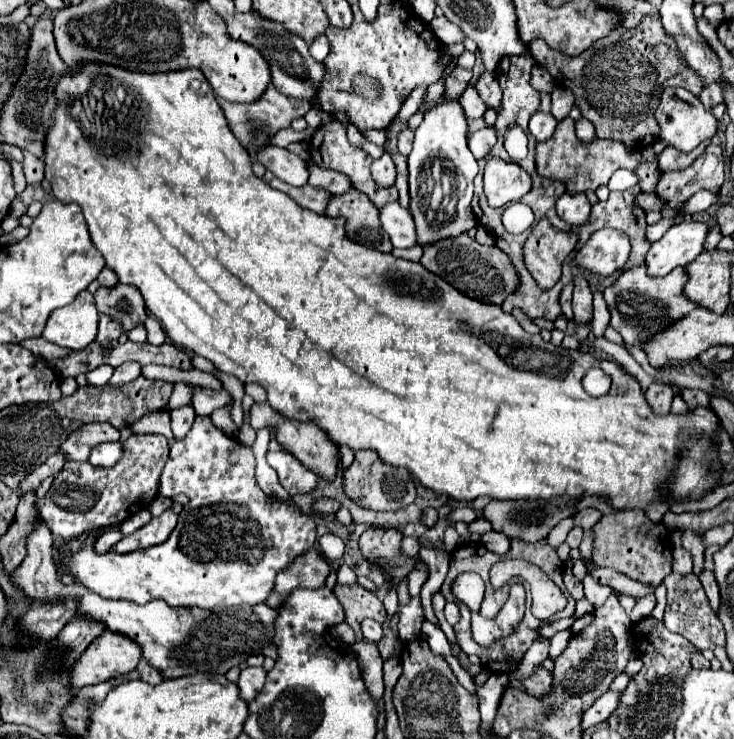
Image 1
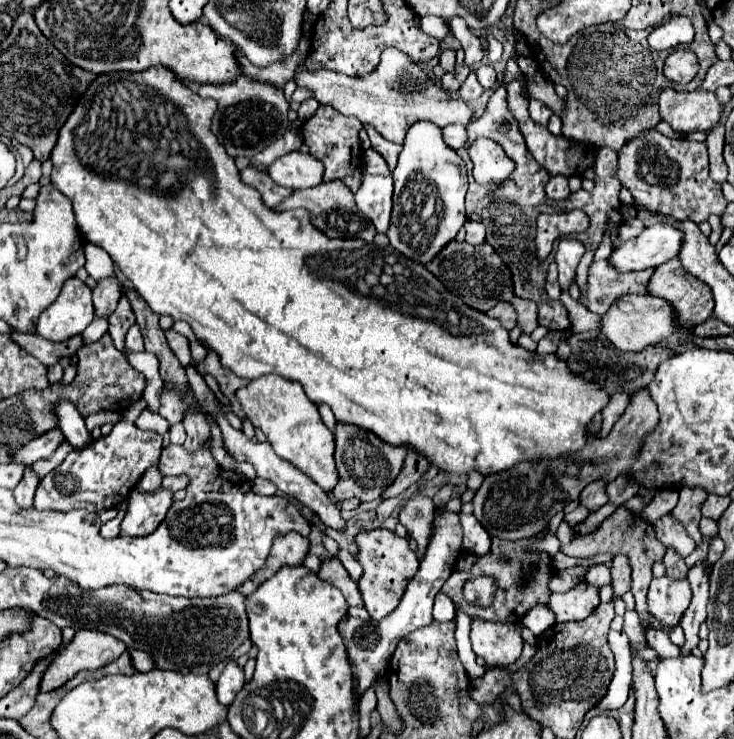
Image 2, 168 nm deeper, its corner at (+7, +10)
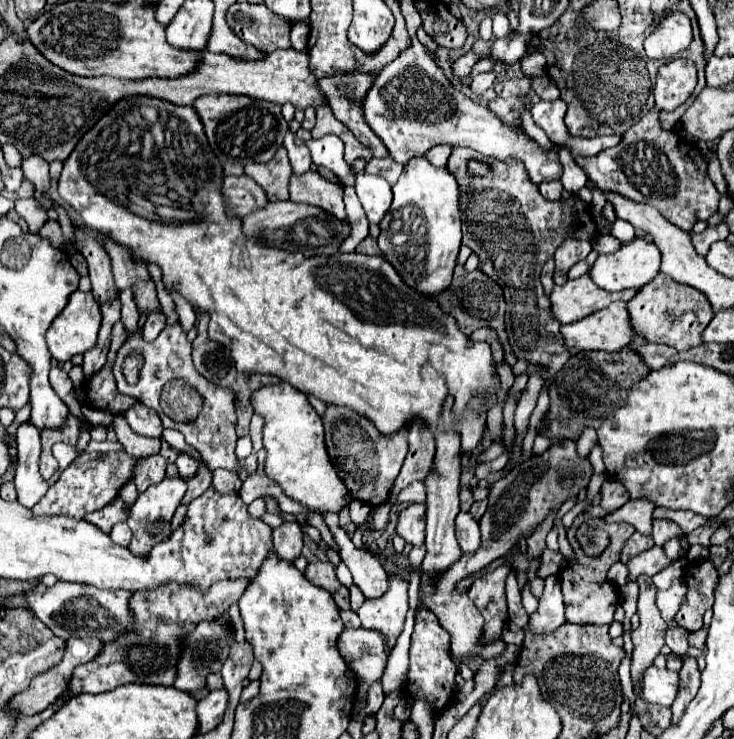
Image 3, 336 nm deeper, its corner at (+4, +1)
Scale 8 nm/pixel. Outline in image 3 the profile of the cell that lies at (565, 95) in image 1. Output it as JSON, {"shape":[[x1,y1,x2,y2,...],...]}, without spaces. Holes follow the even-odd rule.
{"shape":[[566,146,558,150,559,160,564,167,560,181,564,189,571,194,576,194,578,190,586,185,588,176,575,164,569,148]]}

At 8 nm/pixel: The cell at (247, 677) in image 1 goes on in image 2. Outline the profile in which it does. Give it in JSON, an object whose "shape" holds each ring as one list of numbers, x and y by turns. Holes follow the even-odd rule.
{"shape":[[229,661,227,667,223,669,221,677,215,683,215,693,217,693,219,703,225,705,225,707,231,705,231,701,235,699,235,695,241,691,243,685,245,685,243,669,235,661]]}

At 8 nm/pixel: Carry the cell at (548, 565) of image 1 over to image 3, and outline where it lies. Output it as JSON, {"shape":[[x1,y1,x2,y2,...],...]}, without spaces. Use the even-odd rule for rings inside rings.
{"shape":[[510,564,499,566,478,578,470,586,470,600,476,604,480,614,484,616,484,636,490,638,500,638,504,624,508,624,508,602,504,596,504,580,511,569]]}

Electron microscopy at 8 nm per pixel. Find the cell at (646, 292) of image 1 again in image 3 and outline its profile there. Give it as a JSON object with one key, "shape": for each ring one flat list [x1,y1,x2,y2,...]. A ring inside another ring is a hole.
{"shape":[[584,274,576,280,568,280,564,286,554,286,554,292,550,296,554,316,562,324,572,324,588,314,594,314,606,306,610,306,614,300,632,300,636,296,636,290,622,290,618,294,610,294,602,290,600,286,594,286,590,274]]}

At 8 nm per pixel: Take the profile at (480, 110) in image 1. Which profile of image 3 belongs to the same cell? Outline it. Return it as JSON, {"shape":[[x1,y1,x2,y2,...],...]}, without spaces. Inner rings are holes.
{"shape":[[484,72,484,74,478,74,474,80,472,80,472,84,470,84,470,90,474,92,474,94,484,94,492,84,494,84,494,74,492,72]]}

